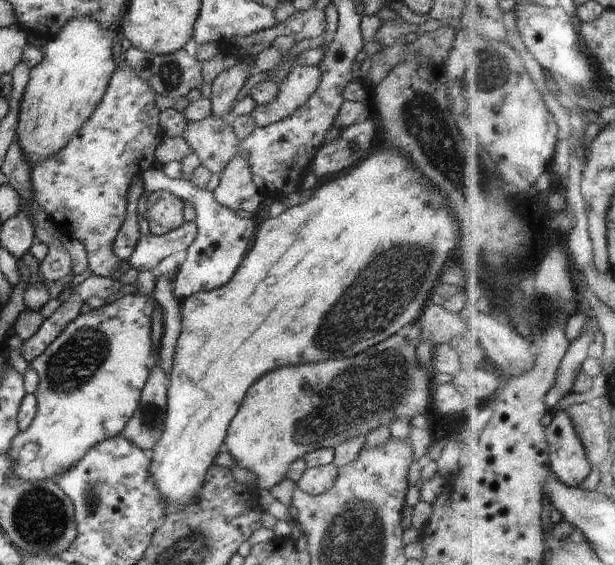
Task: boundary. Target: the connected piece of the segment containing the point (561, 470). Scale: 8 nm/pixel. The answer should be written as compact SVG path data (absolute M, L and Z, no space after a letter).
M562 410L553 418L547 434L555 475L572 487L579 487L591 476L594 464L573 422L569 412Z

